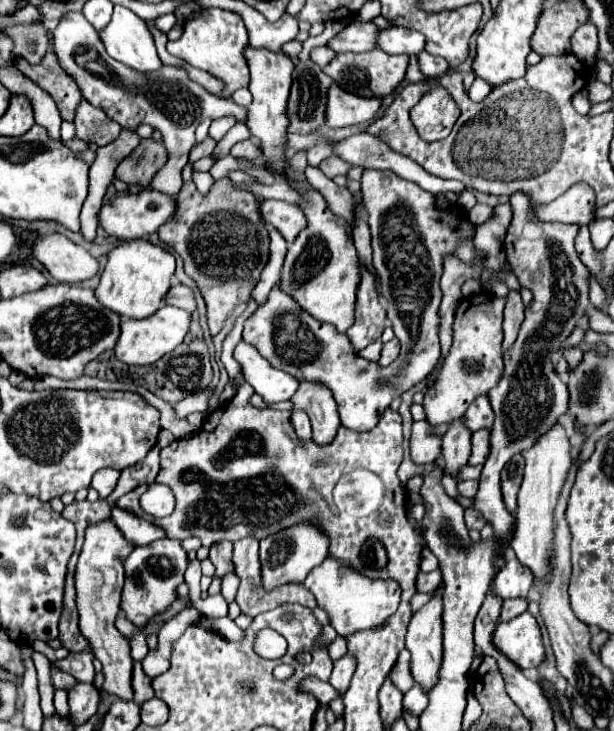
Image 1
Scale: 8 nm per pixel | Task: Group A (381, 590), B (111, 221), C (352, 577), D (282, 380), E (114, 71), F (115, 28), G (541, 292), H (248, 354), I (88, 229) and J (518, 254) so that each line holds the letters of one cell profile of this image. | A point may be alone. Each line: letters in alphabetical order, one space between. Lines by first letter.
A C
B
D H
E
F
G J
I

